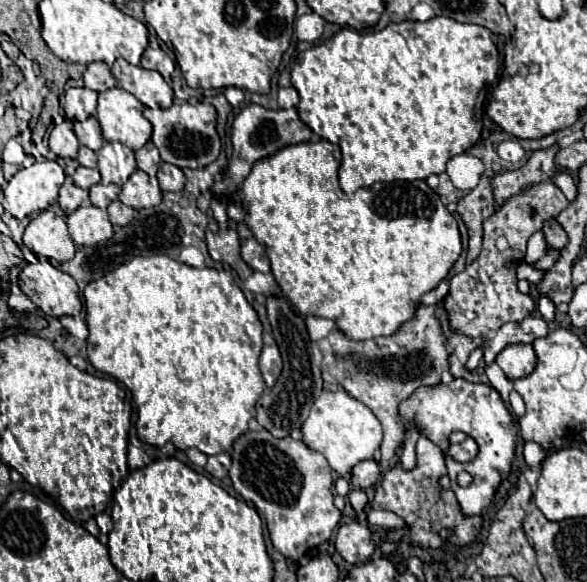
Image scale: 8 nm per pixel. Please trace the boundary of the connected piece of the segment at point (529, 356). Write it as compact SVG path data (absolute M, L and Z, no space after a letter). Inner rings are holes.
M509 345L505 347L495 363L503 369L503 373L509 377L509 379L519 379L519 377L527 377L535 365L537 365L537 355L533 351L533 345Z

